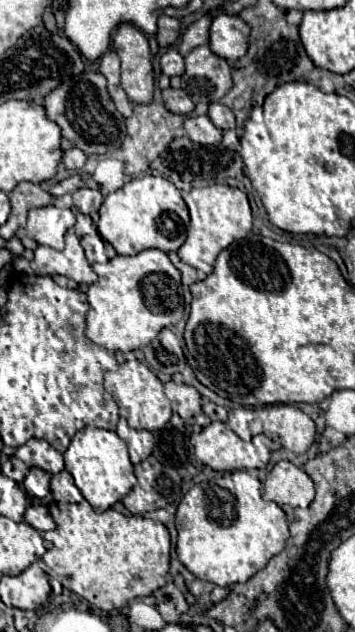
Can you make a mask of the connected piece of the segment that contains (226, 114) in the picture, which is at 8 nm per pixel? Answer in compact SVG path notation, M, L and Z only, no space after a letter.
M211 104L207 116L211 118L211 122L219 130L231 130L231 128L235 128L235 116L233 116L233 112L227 106L223 106L223 104Z

